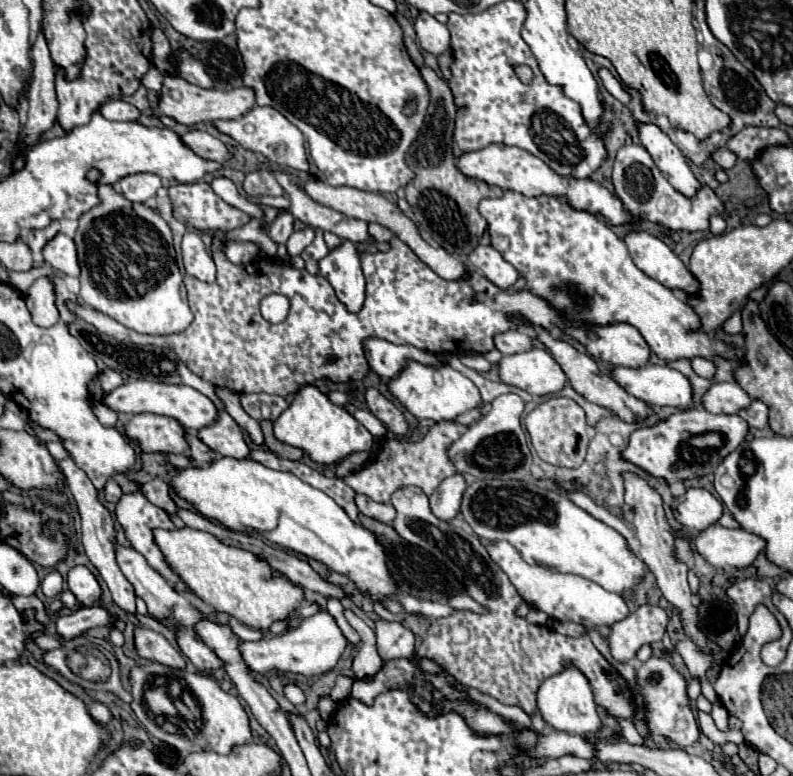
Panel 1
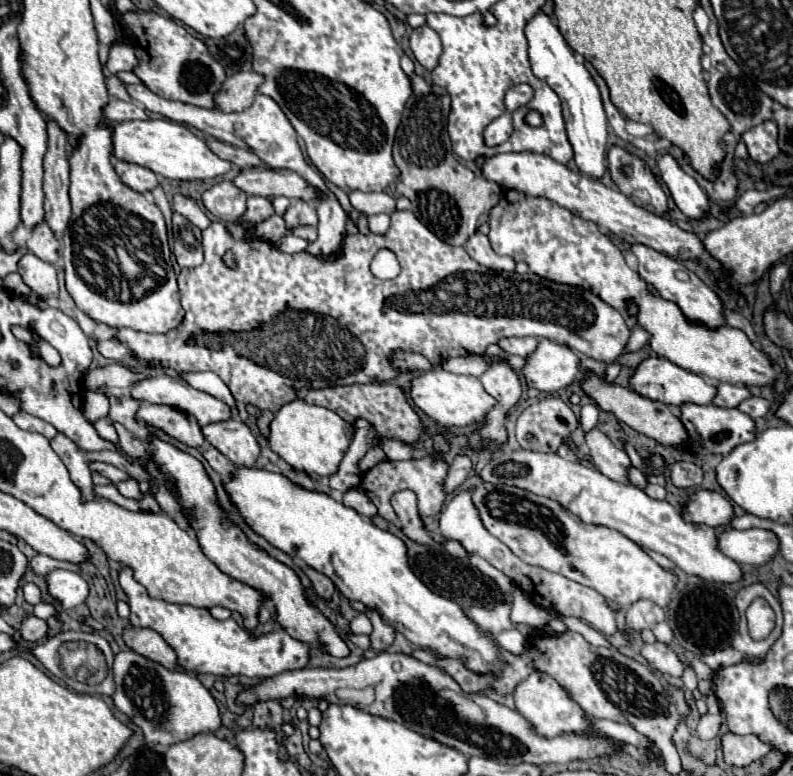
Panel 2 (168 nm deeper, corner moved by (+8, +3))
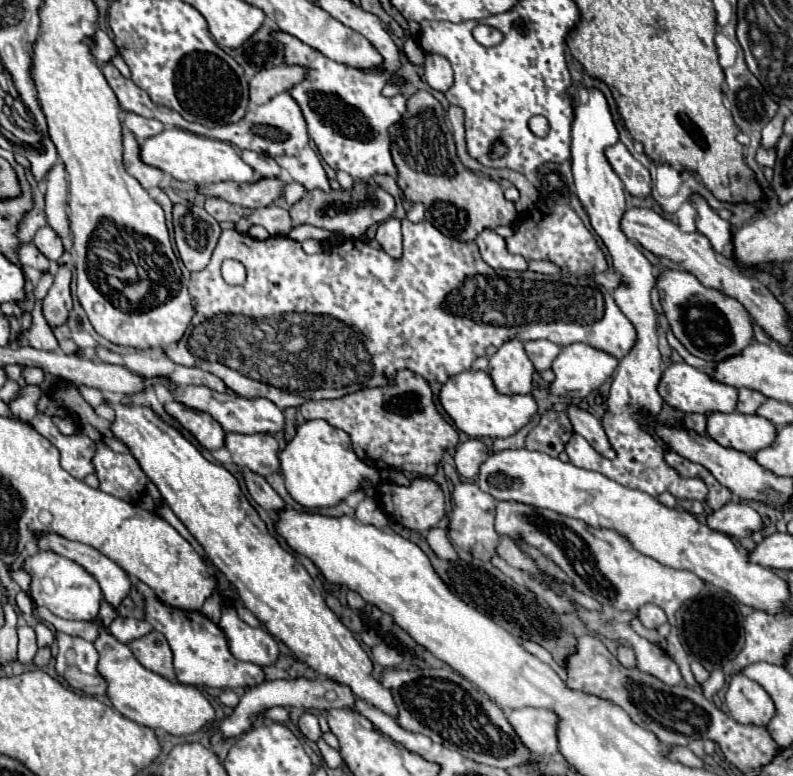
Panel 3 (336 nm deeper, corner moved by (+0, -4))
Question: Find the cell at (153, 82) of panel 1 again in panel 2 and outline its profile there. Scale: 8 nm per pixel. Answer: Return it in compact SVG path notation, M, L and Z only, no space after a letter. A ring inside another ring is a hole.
M116 42L116 44L110 46L110 50L108 50L108 62L106 62L106 68L108 68L110 74L122 72L122 70L132 72L136 64L138 64L138 60L136 60L134 50L130 48L130 44Z

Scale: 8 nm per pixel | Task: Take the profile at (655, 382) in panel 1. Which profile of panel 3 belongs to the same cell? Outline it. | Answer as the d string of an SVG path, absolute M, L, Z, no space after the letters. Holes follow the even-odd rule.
M674 363L670 367L666 367L666 371L662 373L662 379L658 383L658 393L664 399L664 403L668 403L674 409L680 409L682 413L732 413L736 407L736 389L724 383L716 383L708 373L688 365L688 363Z

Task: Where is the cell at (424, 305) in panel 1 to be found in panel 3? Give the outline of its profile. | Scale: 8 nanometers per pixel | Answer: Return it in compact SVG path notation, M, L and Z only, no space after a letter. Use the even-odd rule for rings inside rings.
M408 219L401 220L401 229L403 236L403 255L400 261L394 261L392 257L388 257L384 251L370 247L368 243L360 241L360 239L346 239L338 245L326 247L324 251L316 253L316 255L308 255L302 251L298 241L292 241L288 237L270 237L266 241L256 241L250 235L238 233L234 229L226 229L222 231L218 245L212 253L212 259L208 263L208 267L204 271L192 273L190 275L190 297L192 297L192 307L194 307L194 319L190 329L186 331L186 335L174 345L174 347L164 347L164 353L170 361L178 363L178 365L186 365L186 367L198 367L202 371L208 371L216 377L220 377L228 389L232 389L236 395L244 397L244 399L256 399L256 397L264 397L270 399L278 409L286 409L286 407L294 407L298 409L304 401L310 399L338 399L344 395L350 395L354 391L360 389L368 389L368 387L384 387L394 383L396 373L400 369L410 369L416 375L422 375L426 381L438 381L438 383L446 383L448 377L458 375L466 369L472 367L472 363L478 357L486 355L486 349L490 345L500 347L502 343L508 343L510 339L522 339L522 341L534 341L534 339L546 339L552 341L560 347L570 345L570 343L586 343L594 349L600 349L616 359L622 359L632 345L636 343L636 329L634 325L628 321L628 317L620 311L620 307L616 307L616 301L612 299L612 295L602 287L600 293L600 285L592 279L576 279L570 275L544 275L544 273L532 273L532 271L506 271L506 269L492 269L490 265L486 265L478 253L476 243L462 243L456 239L450 239L446 235L442 235L436 227L432 227L428 221L420 221L420 223L412 223ZM224 259L236 259L240 261L246 271L248 271L248 279L244 285L228 285L222 275L220 275L220 265ZM258 321L262 323L262 331L260 331L260 341L242 341L242 335L254 335L258 333Z

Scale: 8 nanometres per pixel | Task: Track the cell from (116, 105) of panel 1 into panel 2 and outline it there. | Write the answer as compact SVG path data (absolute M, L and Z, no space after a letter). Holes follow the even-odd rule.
M110 100L104 114L112 124L128 122L128 120L148 120L148 114L140 106L124 100Z

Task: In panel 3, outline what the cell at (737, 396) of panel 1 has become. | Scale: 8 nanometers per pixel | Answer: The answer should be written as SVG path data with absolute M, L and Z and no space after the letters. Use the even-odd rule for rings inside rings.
M738 389L738 405L736 405L736 411L738 413L746 413L746 415L752 415L756 413L756 409L766 401L766 397L758 391L752 391L752 389Z

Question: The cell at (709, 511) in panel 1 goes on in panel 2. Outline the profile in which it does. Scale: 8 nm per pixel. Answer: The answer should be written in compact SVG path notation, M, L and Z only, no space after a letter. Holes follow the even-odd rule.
M698 490L694 496L690 496L684 516L694 524L724 528L724 526L730 526L734 518L734 506L726 496L718 492Z

